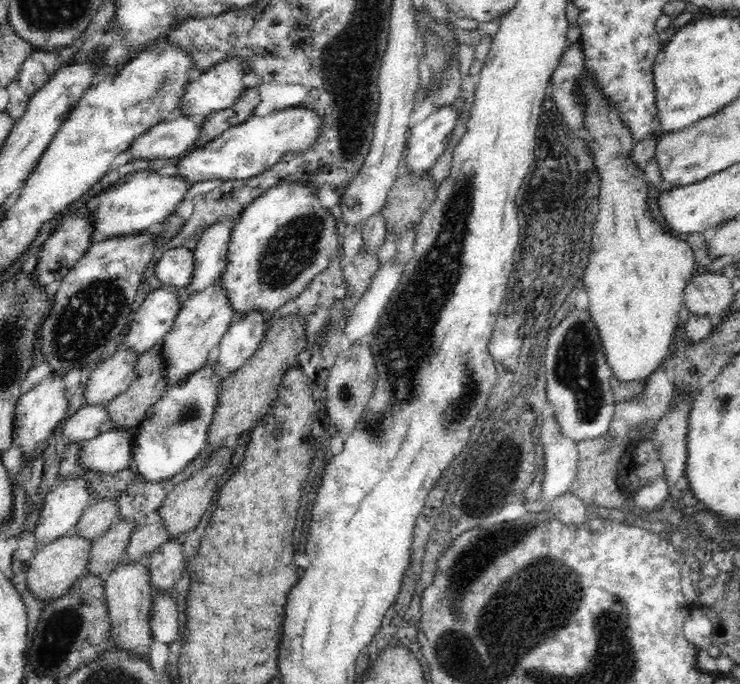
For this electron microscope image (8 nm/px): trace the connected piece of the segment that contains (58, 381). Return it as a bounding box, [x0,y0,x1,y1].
[14,373,68,458]

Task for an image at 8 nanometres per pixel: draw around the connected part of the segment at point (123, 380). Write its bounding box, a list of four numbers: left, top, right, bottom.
[84,344,136,406]

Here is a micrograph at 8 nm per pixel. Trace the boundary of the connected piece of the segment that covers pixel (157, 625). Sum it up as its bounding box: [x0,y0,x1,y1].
[149,591,180,645]

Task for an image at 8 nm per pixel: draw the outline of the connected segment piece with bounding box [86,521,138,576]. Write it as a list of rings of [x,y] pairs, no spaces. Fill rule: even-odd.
[[[119,521],[112,525],[91,546],[86,574],[106,576],[124,556],[136,521]]]

